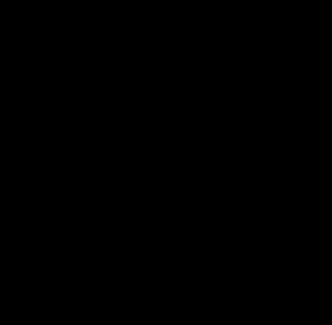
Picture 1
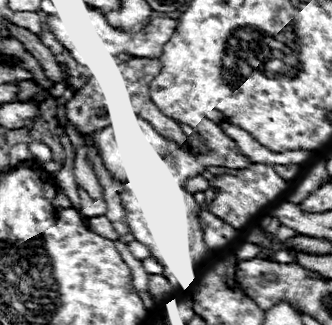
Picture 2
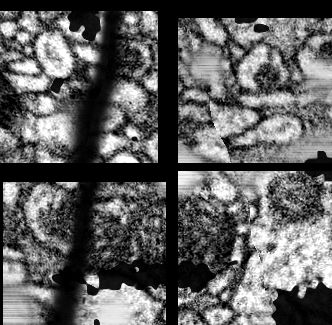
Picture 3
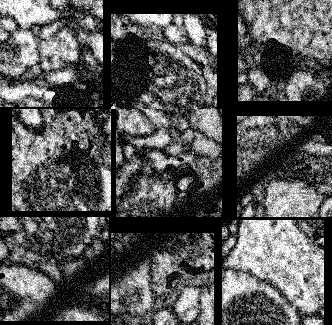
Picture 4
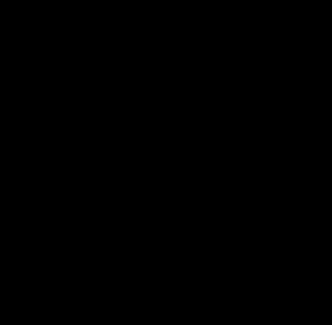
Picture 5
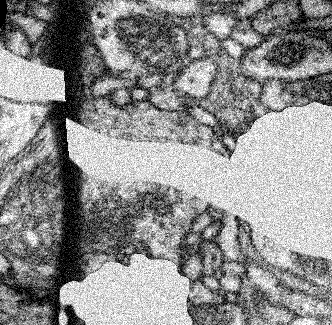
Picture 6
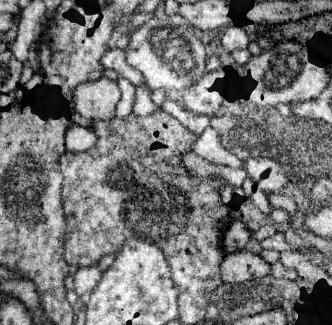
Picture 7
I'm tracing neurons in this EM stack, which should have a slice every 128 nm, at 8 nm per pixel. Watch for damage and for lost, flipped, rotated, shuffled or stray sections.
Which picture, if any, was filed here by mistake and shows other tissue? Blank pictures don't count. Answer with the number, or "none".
2

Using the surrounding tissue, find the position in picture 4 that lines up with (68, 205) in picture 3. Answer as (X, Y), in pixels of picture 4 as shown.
(68, 186)

